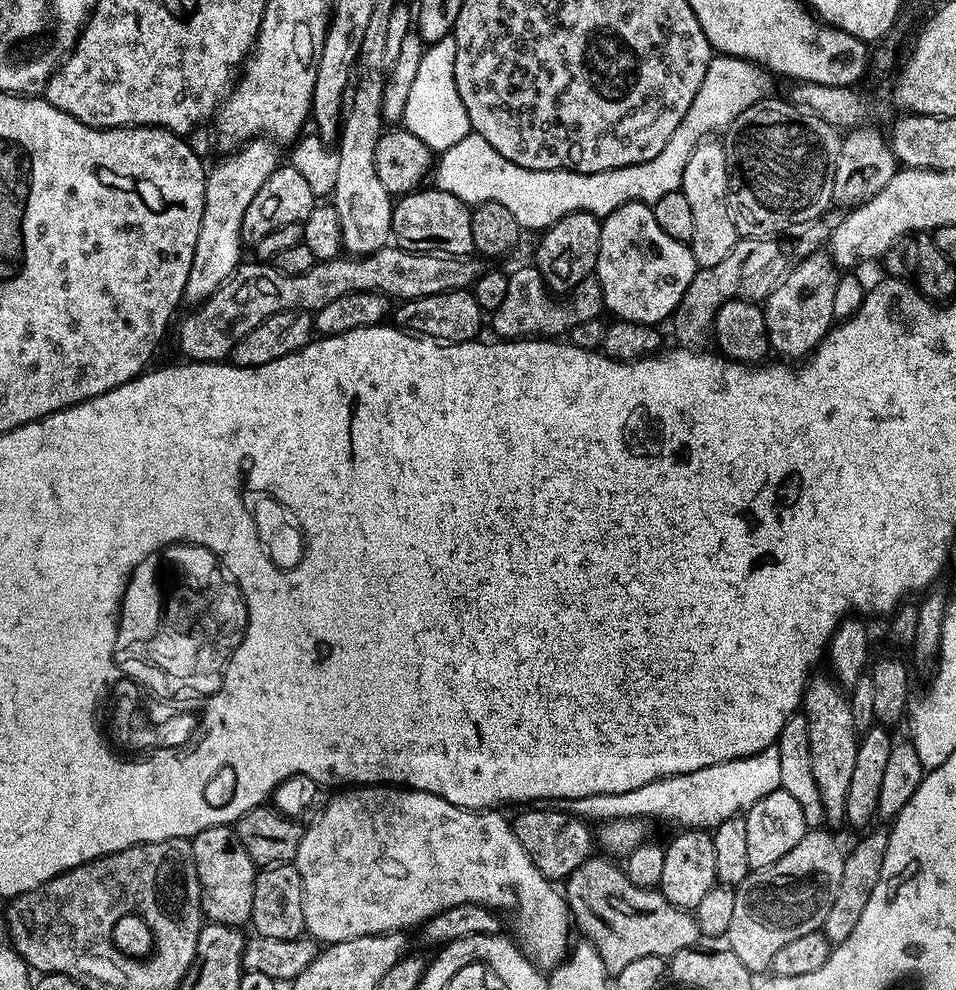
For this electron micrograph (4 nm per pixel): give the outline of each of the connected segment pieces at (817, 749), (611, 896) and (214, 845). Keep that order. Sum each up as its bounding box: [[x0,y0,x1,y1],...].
[[802,674,858,825],[562,855,701,974],[191,824,258,928]]

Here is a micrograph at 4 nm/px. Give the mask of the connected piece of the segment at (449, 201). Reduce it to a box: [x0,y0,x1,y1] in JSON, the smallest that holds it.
[391,186,474,258]

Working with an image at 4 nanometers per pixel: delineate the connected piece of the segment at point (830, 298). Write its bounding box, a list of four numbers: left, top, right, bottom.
[762,250,841,362]

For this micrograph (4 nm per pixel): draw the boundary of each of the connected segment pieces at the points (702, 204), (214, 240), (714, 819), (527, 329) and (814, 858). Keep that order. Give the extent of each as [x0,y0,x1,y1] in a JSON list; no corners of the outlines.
[[680,138,738,269],[184,138,281,306],[558,746,781,830],[490,266,605,340],[726,830,846,974]]

